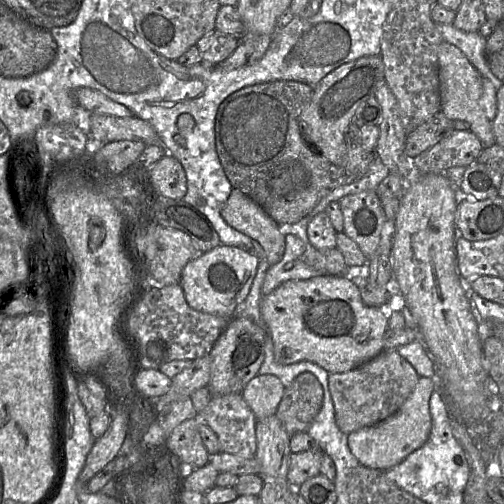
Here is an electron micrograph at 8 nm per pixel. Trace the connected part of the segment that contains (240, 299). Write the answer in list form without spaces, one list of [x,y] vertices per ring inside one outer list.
[[[220,244],[209,252],[189,261],[182,271],[180,285],[185,299],[194,310],[222,317],[233,317],[236,307],[243,303],[250,291],[259,258],[239,247]]]

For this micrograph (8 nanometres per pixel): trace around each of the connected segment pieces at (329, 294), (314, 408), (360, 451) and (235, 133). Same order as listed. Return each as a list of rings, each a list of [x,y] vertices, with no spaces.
[[[344,275],[287,281],[261,301],[264,328],[271,333],[275,359],[282,365],[309,361],[329,374],[350,371],[384,351],[390,315],[366,306],[361,289]]]
[[[310,372],[301,373],[285,388],[276,416],[290,436],[308,432],[322,407],[323,395],[321,383]]]
[[[420,377],[410,396],[394,415],[376,425],[348,434],[349,449],[361,465],[382,471],[389,470],[425,444],[432,426],[429,400],[433,390],[433,380]]]
[[[274,81],[244,87],[229,95],[219,106],[215,120],[216,150],[224,172],[234,189],[242,191],[278,224],[294,224],[338,187],[360,180],[377,158],[361,144],[360,127],[351,123],[345,132],[346,164],[336,166],[312,148],[302,135],[299,116],[309,105],[313,87],[298,81]]]

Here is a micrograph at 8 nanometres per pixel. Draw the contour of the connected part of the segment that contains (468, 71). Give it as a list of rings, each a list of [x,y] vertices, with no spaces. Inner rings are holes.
[[[442,42],[438,46],[438,77],[441,111],[451,120],[459,120],[466,123],[469,130],[474,133],[484,148],[496,144],[492,130],[492,122],[487,119],[481,108],[482,76],[467,59],[465,54],[456,46]]]

